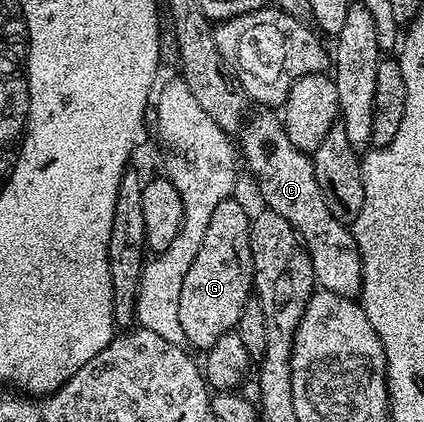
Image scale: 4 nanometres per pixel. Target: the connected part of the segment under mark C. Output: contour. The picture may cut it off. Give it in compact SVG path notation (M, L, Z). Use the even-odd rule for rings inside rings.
M256 110L245 119L239 133L238 148L242 160L248 163L252 176L256 179L256 188L264 199L263 207L274 214L282 214L290 226L300 236L304 248L310 254L316 283L325 292L342 294L353 298L359 297L364 281L362 258L352 237L349 225L338 222L322 198L322 190L316 181L311 155L298 150L286 138L284 121L275 111Z

